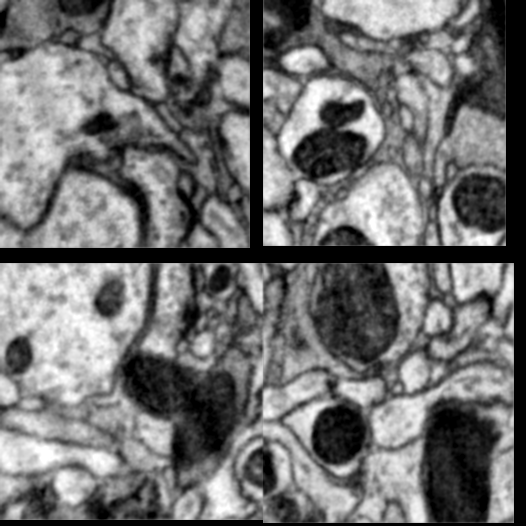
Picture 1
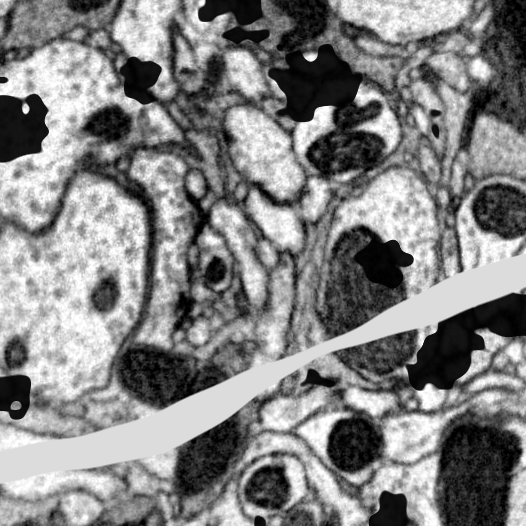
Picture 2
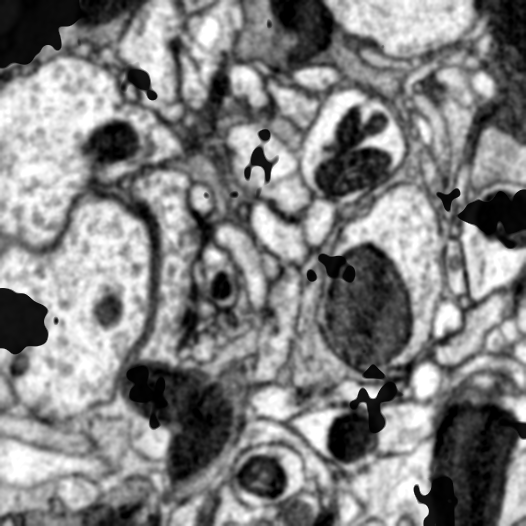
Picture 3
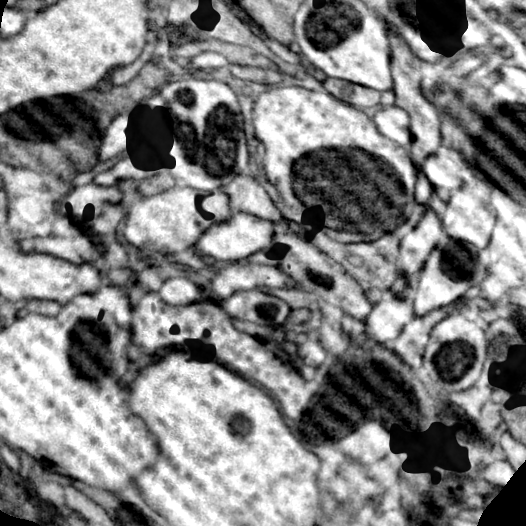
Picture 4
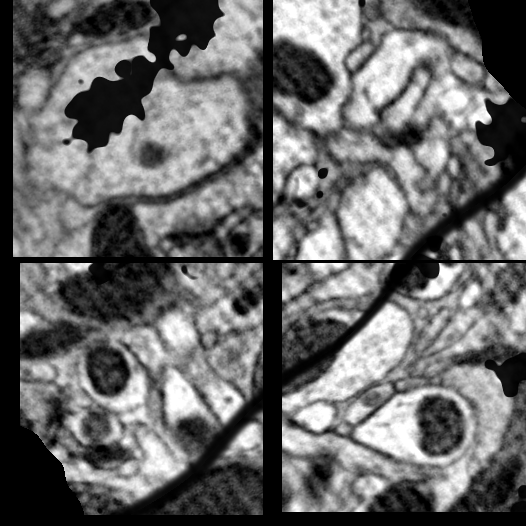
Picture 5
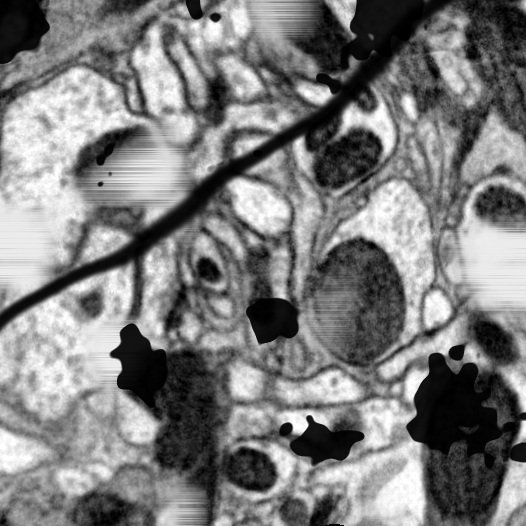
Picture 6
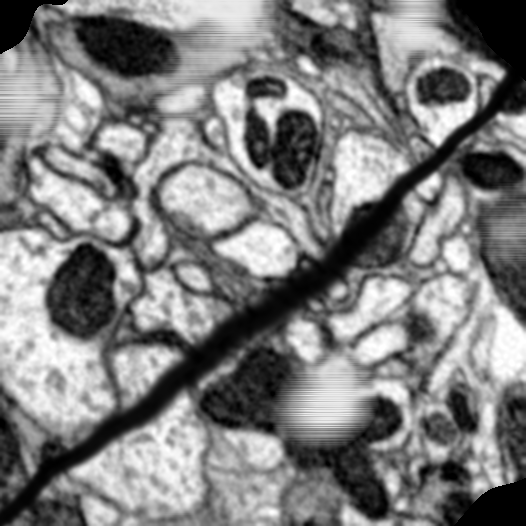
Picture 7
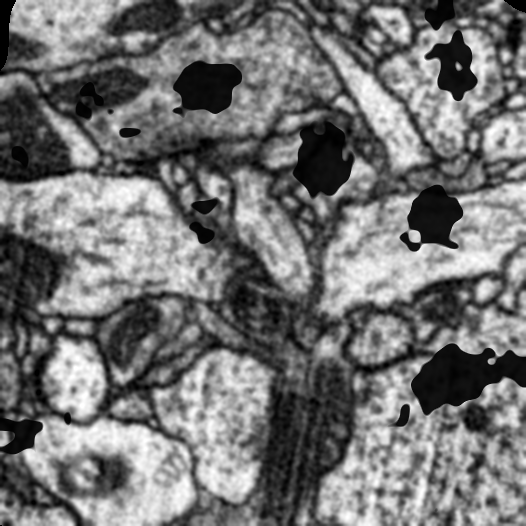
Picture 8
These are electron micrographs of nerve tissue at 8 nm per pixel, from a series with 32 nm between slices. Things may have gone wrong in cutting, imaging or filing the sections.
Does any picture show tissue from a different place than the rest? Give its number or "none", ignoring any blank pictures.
8

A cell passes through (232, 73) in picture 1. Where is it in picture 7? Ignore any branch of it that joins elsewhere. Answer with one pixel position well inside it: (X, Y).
(126, 142)

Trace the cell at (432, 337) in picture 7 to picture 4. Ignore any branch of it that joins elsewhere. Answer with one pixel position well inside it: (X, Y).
(469, 215)

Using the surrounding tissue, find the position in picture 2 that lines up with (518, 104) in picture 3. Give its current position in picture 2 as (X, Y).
(514, 91)

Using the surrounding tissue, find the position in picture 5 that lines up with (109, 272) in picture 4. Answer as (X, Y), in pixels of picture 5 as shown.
(356, 135)

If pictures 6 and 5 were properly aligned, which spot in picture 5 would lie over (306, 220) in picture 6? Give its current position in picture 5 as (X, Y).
(345, 283)

